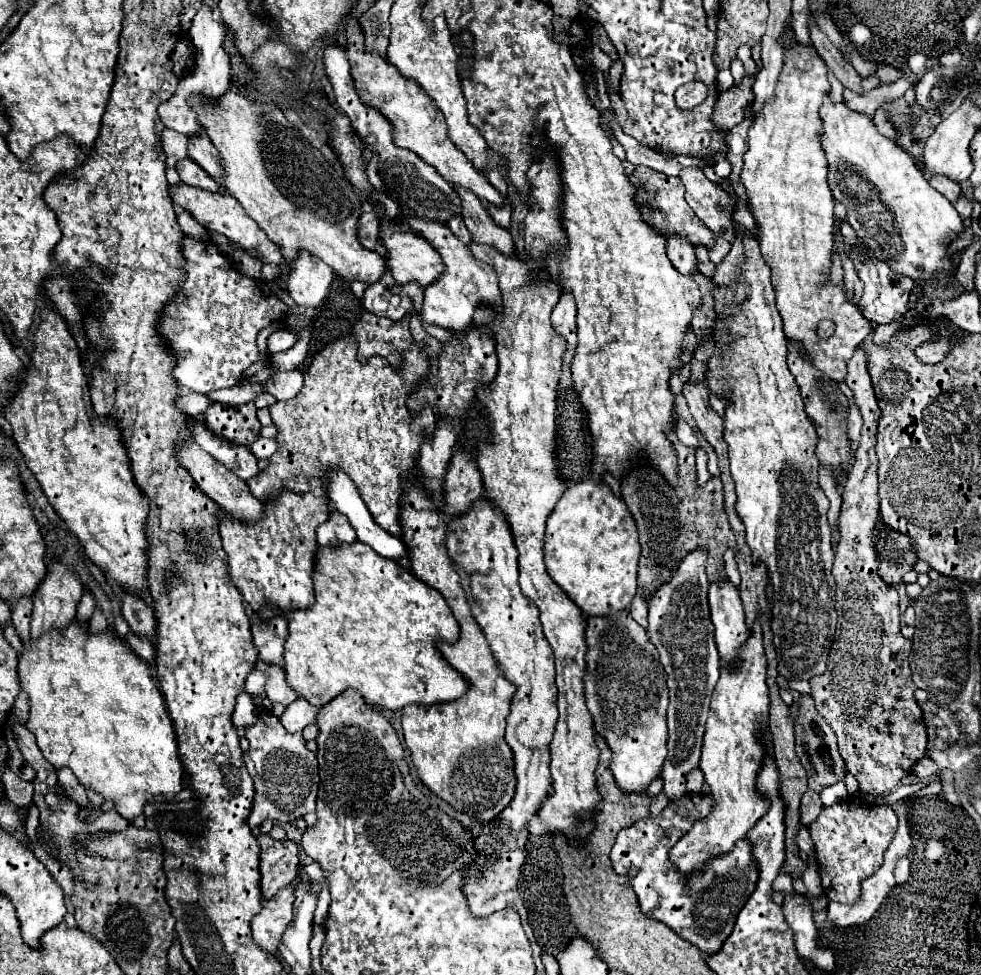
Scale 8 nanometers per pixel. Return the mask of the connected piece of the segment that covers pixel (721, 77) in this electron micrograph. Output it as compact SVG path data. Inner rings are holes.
M730 69L720 70L717 76L717 87L719 91L726 91L734 85L734 79Z

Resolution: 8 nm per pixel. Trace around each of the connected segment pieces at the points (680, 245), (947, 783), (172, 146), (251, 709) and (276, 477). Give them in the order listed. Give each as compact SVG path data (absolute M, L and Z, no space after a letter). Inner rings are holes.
M667 237L667 255L683 277L695 277L699 273L695 249L689 245L689 241L681 237Z
M948 769L942 770L942 785L944 797L947 799L947 801L949 801L949 803L951 803L952 805L955 805L956 807L962 807L958 795L956 794L954 789L952 771Z
M167 129L163 133L163 149L167 155L167 167L175 167L177 161L181 161L183 157L187 157L187 145L189 145L189 137L183 133L177 133L173 129Z
M243 691L237 699L235 705L235 713L233 713L233 725L235 727L247 727L255 723L255 715L257 715L257 707L253 705L253 701L249 701L249 695Z
M351 335L339 337L327 343L315 357L309 369L305 371L303 389L289 401L275 401L269 411L273 423L279 427L279 451L269 457L269 467L263 469L255 479L249 481L251 493L259 501L271 501L269 497L279 495L279 491L311 491L309 477L317 477L323 483L327 481L327 473L333 469L343 469L355 483L361 499L365 501L373 519L391 535L401 537L403 527L399 521L401 515L401 481L413 481L417 477L417 457L425 443L431 437L437 419L429 409L423 409L421 415L411 417L407 411L407 399L419 385L419 381L429 373L429 361L421 355L417 343L405 353L405 367L397 373L383 357L371 357L367 365L361 365L357 359L357 345Z

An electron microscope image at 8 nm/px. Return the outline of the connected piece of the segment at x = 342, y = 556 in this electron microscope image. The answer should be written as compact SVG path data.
M361 541L351 545L339 543L333 549L319 547L313 579L317 601L311 609L289 613L289 641L285 643L287 683L299 697L321 707L353 687L369 705L401 711L407 705L449 703L467 693L469 681L445 661L437 647L441 641L453 645L461 635L451 607L437 589Z

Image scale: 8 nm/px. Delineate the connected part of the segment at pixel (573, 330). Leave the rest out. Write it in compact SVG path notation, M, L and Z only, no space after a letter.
M567 293L561 295L559 303L555 305L551 313L551 323L557 335L565 337L567 349L575 351L577 349L577 325L575 325L575 301Z

